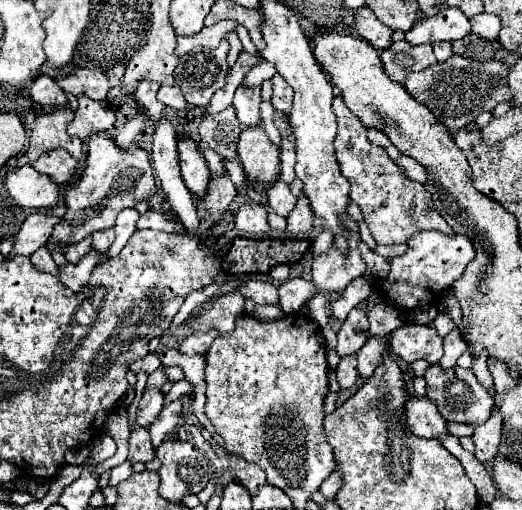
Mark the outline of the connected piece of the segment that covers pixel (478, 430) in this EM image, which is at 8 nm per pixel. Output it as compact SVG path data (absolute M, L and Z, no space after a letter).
M495 408L491 418L485 424L475 426L475 432L473 432L475 458L481 464L493 460L497 454L499 440L501 440L501 412L499 412L499 408Z

